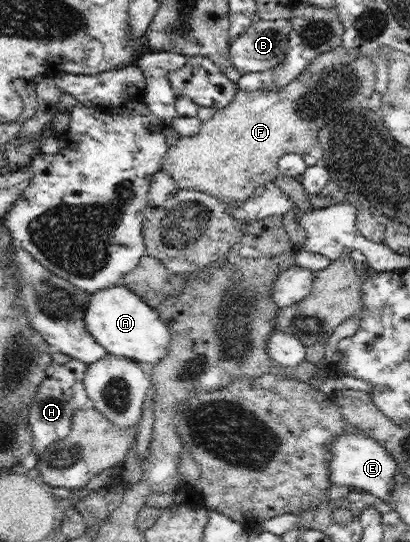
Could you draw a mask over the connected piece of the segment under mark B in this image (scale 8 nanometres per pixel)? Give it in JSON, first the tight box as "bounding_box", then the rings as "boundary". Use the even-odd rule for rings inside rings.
{"bounding_box":[230,19,291,72],"boundary":[[[257,19],[230,43],[230,63],[240,72],[268,71],[282,63],[291,34],[290,19]]]}

